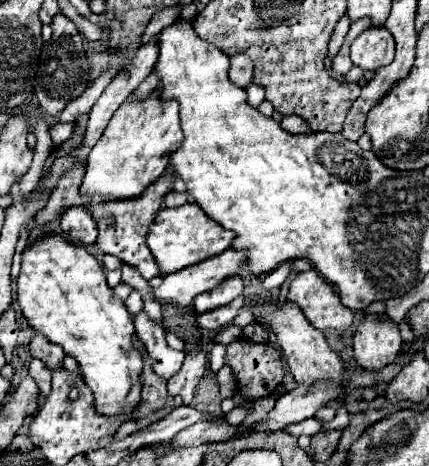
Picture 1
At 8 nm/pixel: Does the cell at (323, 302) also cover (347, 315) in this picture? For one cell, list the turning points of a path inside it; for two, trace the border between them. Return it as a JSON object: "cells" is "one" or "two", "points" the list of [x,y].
{"cells":"one","points":[[339,310]]}

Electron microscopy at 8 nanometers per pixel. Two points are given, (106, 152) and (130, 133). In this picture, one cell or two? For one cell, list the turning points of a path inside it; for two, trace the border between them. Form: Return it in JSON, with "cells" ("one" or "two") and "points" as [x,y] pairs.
{"cells":"one","points":[[119,146]]}

